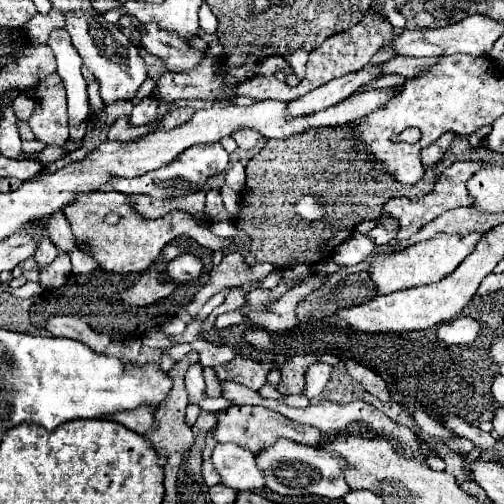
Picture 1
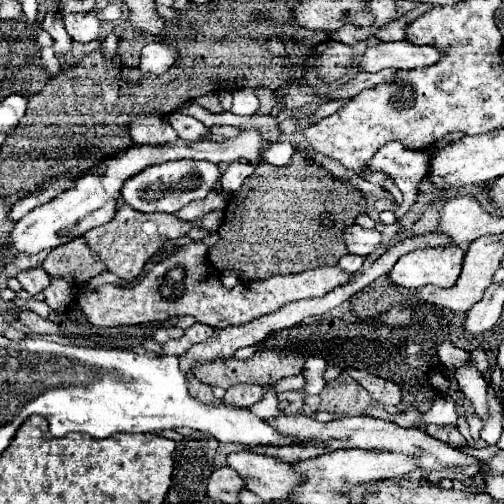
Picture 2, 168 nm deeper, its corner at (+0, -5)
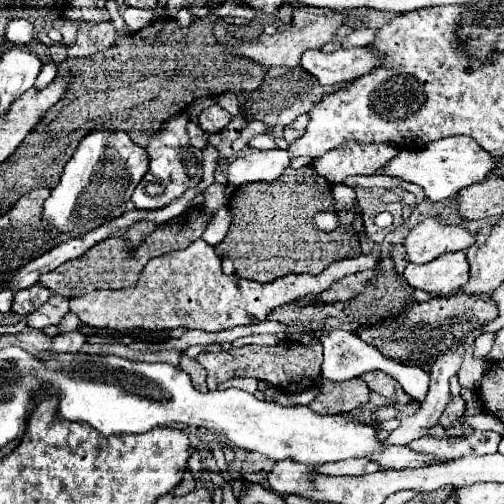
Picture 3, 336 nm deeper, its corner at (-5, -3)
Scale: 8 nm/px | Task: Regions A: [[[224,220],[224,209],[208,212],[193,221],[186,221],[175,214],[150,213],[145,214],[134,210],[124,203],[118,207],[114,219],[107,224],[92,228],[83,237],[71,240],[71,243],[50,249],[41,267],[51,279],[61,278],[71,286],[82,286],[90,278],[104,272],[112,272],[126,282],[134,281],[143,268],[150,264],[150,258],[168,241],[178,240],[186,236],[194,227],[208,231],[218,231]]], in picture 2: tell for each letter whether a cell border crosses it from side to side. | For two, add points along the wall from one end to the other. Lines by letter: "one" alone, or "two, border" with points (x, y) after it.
A: two, border (82, 237), (95, 253), (109, 270)

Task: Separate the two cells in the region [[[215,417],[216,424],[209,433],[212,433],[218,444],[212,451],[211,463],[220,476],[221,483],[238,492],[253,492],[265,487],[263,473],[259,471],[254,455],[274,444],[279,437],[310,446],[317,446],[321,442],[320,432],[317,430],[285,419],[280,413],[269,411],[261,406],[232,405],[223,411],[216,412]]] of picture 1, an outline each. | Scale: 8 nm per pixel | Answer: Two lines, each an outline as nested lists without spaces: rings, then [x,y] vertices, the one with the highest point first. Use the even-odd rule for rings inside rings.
[[[232,405],[223,411],[216,412],[215,417],[216,424],[213,425],[209,433],[212,433],[214,439],[218,441],[217,443],[234,443],[254,454],[274,444],[279,437],[292,439],[297,443],[310,446],[317,446],[321,442],[320,432],[317,430],[285,419],[280,413],[269,411],[261,406]]]
[[[218,443],[211,454],[211,463],[221,483],[236,491],[250,491],[265,487],[254,453],[234,443]]]

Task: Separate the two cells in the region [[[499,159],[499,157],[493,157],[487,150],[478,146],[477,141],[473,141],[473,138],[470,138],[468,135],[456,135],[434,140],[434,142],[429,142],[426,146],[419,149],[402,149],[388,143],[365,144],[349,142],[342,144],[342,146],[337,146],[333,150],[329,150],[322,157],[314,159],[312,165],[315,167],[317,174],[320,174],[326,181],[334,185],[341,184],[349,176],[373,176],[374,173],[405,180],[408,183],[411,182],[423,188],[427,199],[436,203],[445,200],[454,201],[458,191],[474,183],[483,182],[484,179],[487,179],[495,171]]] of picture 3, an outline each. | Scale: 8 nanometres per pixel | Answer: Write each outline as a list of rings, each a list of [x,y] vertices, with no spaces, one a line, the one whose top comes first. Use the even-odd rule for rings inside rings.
[[[456,135],[434,140],[419,149],[400,149],[377,174],[395,177],[423,188],[431,202],[454,201],[458,191],[483,182],[497,168],[499,157],[493,157],[468,135]]]
[[[349,142],[314,159],[312,165],[317,174],[336,185],[349,176],[373,176],[379,168],[385,167],[394,155],[398,155],[400,149],[388,143]]]

